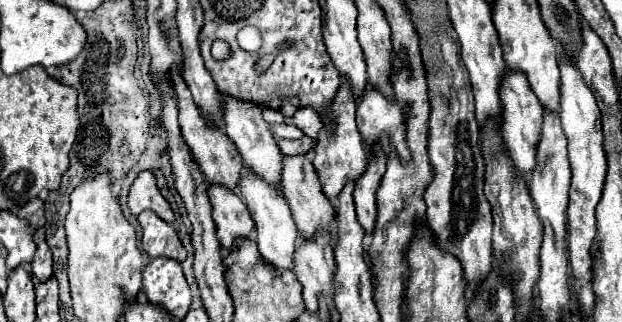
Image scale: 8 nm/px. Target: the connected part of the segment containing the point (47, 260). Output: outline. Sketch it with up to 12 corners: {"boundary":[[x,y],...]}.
{"boundary":[[43,228],[35,230],[37,254],[31,262],[39,282],[53,274],[53,254]]}

